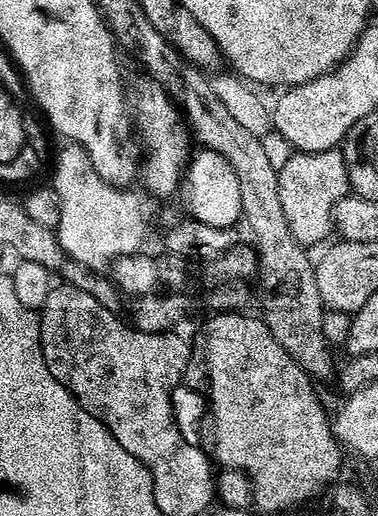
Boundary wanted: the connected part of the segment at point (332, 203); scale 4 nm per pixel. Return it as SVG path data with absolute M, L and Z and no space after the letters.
M343 148L327 149L321 153L291 154L278 169L278 199L282 199L284 214L292 237L305 247L316 245L319 241L327 242L328 224L333 224L340 200L349 196L348 168Z

